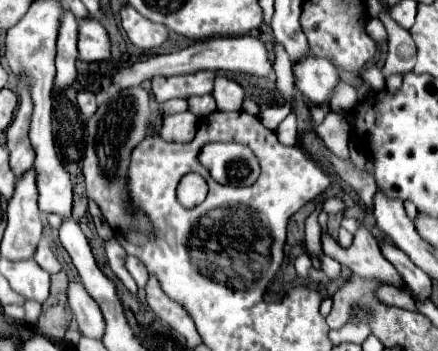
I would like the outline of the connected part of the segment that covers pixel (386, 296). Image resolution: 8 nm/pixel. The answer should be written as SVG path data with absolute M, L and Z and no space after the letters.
M382 285L380 291L378 291L378 297L384 301L384 303L392 303L396 307L404 307L404 309L416 309L414 307L414 301L410 299L408 293L396 289L396 287L388 287L388 285Z

